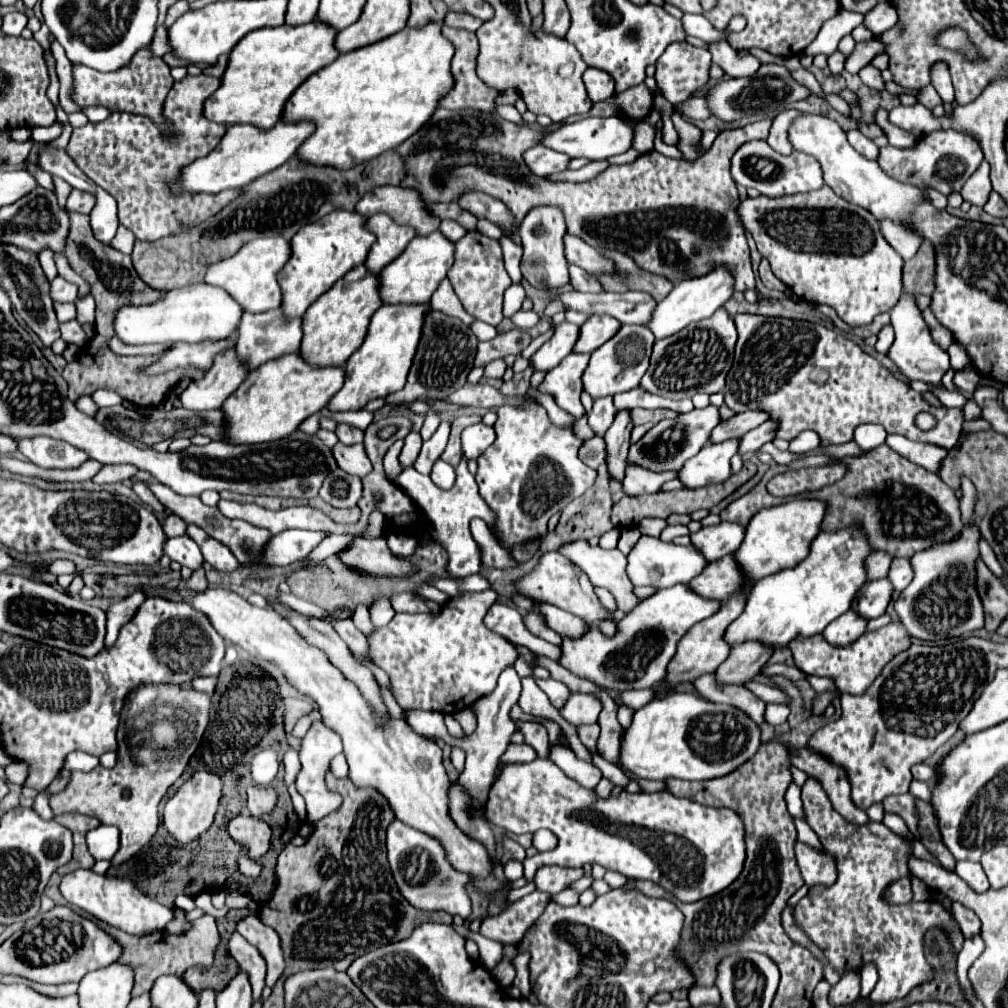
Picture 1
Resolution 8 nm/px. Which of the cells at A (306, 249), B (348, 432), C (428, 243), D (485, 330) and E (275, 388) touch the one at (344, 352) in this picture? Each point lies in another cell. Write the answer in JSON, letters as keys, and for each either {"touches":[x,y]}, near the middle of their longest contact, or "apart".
{"A":{"touches":[330,287]},"B":"apart","C":{"touches":[379,290]},"D":"apart","E":{"touches":[318,365]}}

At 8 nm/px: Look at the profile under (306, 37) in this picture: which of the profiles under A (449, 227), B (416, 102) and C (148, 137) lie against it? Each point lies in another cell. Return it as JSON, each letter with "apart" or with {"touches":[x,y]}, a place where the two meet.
{"A":"apart","B":{"touches":[305,80]},"C":{"touches":[204,108]}}

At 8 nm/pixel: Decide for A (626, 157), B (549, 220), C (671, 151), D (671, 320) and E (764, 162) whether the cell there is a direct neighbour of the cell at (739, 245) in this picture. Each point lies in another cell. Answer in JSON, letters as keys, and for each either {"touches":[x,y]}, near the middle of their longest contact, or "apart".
{"A":{"touches":[625,164]},"B":{"touches":[554,208]},"C":{"touches":[667,155]},"D":{"touches":[709,271]},"E":{"touches":[735,152]}}

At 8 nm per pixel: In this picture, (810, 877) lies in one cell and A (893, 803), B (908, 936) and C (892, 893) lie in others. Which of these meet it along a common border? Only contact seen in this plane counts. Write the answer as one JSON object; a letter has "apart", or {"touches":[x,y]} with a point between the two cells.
{"A":"apart","B":{"touches":[835,871]},"C":"apart"}

